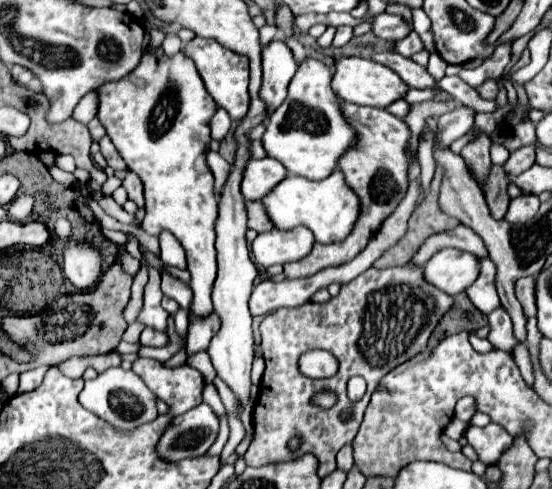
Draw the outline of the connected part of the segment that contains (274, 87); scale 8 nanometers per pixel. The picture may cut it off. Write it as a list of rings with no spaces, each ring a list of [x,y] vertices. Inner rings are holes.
[[[273,40],[263,48],[263,84],[261,100],[267,104],[267,118],[287,96],[287,84],[297,72],[297,62],[283,40]]]

